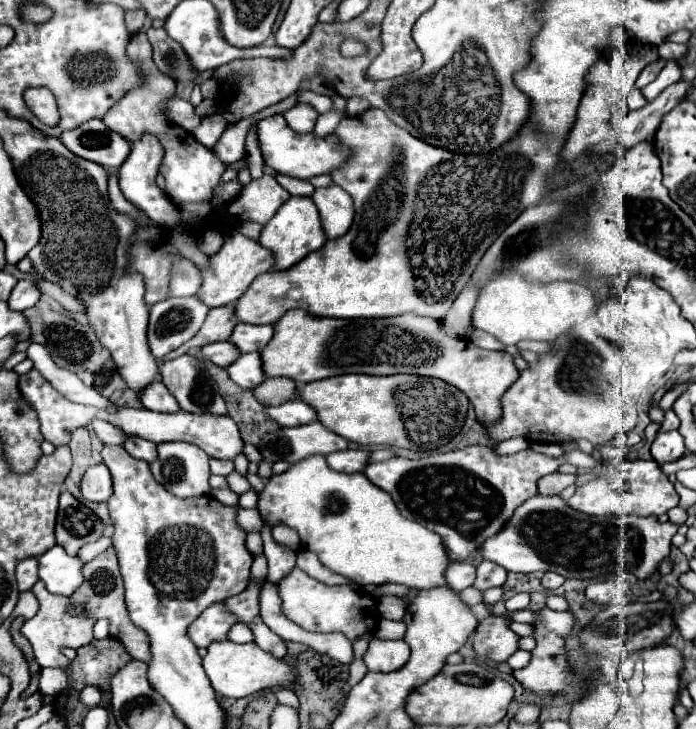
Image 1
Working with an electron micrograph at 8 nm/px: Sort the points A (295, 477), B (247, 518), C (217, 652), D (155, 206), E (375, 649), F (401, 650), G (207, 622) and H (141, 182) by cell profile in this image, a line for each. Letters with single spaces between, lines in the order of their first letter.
A
B
C
D H
E F
G

